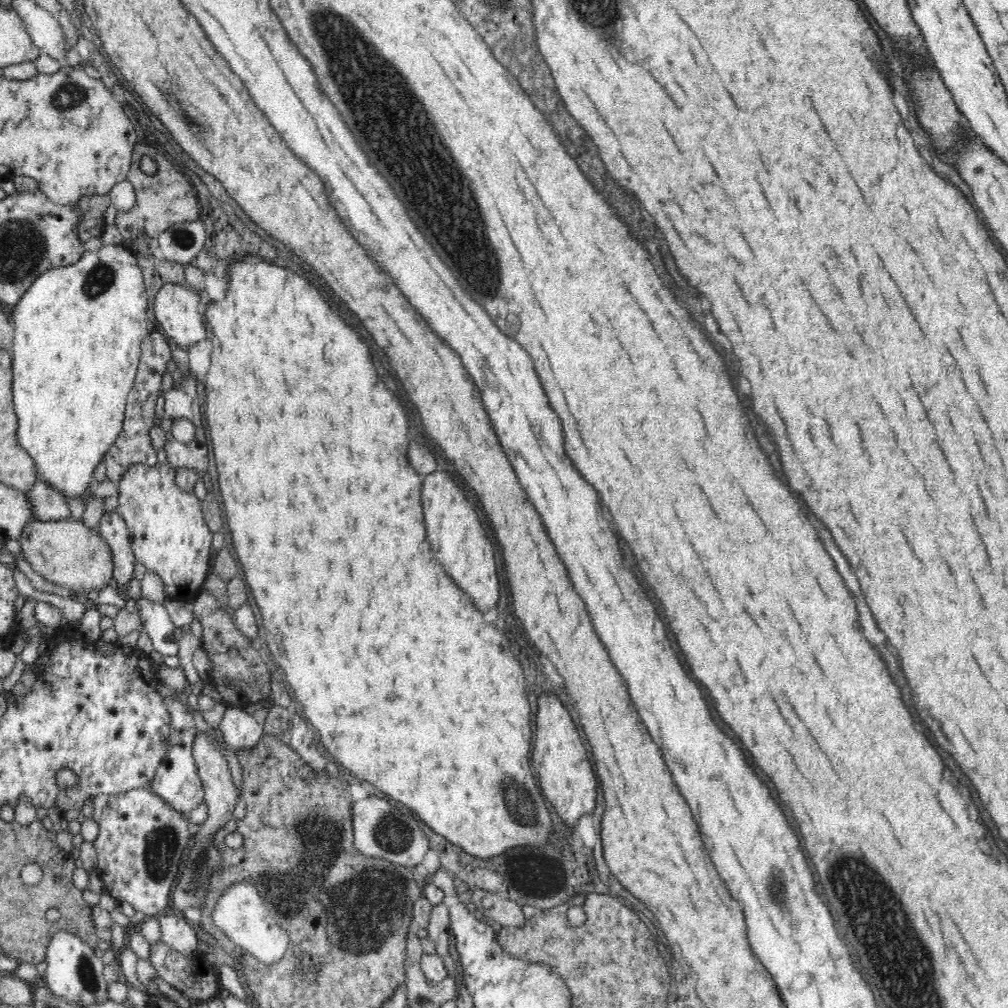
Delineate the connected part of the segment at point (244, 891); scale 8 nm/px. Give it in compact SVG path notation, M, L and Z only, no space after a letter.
M246 880L238 881L223 892L217 903L212 919L216 927L231 940L231 947L243 948L264 964L272 964L284 956L288 950L288 933L277 925L256 885Z

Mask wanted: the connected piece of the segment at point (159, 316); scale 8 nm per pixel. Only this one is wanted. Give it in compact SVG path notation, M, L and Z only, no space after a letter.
M166 283L156 293L154 315L164 334L184 350L209 337L205 316L198 306L199 292L185 285Z

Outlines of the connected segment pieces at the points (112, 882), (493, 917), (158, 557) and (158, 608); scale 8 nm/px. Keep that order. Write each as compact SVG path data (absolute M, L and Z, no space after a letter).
M148 788L120 792L114 795L92 796L94 814L92 819L99 825L99 834L94 842L94 871L104 882L103 890L113 899L126 900L134 911L152 917L166 907L171 907L170 892L176 881L183 851L191 840L190 824L185 814L174 812L160 796L154 796Z
M478 889L476 892L473 892L471 902L478 911L488 917L492 924L500 922L503 925L512 925L514 927L524 926L523 907L509 898L504 898L503 896L498 898L498 894L494 894L490 898L490 894L486 894L486 892Z
M131 464L117 482L115 511L127 524L130 547L147 572L156 573L165 584L167 600L194 601L212 569L210 548L213 532L203 517L203 502L194 493L184 492L174 480L172 470L160 472L154 466Z
M142 595L141 599L130 600L137 606L137 612L143 622L144 632L153 642L153 648L163 656L178 654L178 629L163 603L152 602Z

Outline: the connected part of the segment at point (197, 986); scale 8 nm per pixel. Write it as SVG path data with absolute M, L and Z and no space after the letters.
M156 940L150 948L150 963L156 968L156 974L163 978L168 984L172 984L178 992L182 992L184 998L188 998L190 1002L206 1002L212 997L218 998L218 974L214 970L214 966L206 960L206 956L202 958L200 954L196 956L184 956L176 952L171 946L166 946L162 940Z

